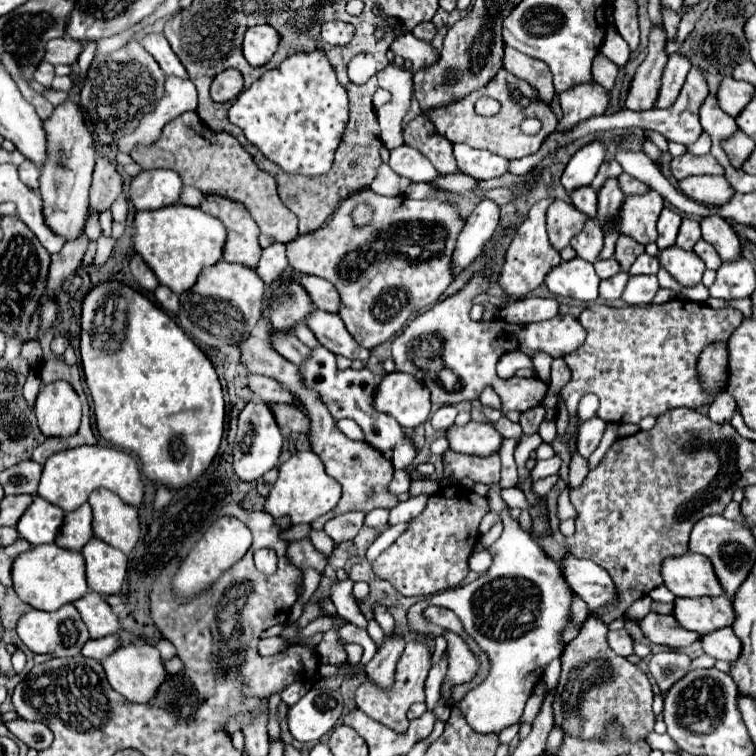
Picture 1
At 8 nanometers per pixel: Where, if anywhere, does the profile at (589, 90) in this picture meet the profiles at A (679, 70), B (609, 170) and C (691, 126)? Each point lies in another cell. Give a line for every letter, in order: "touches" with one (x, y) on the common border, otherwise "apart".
A: apart
B: apart
C: touches (580, 121)

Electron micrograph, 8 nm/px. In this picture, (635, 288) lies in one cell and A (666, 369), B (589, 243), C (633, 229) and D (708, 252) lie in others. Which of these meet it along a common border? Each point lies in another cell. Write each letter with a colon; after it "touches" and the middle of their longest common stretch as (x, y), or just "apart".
A: touches (637, 304)
B: apart
C: apart
D: apart

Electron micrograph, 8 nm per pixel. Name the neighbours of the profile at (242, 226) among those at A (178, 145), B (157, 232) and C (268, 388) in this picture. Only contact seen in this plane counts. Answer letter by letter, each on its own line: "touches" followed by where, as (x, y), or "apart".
A: touches (245, 209)
B: touches (221, 223)
C: apart

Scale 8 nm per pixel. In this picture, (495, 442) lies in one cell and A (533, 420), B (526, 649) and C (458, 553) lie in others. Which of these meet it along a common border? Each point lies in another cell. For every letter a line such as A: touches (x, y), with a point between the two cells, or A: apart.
A: apart
B: touches (473, 454)
C: apart

